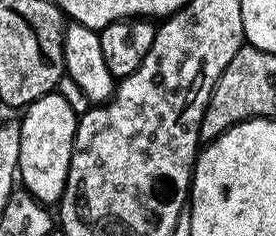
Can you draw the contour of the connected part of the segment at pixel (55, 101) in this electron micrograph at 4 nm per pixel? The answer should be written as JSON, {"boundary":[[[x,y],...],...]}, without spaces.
{"boundary":[[[57,92],[41,96],[22,111],[19,122],[21,132],[21,156],[19,157],[18,181],[37,201],[44,204],[58,203],[67,187],[69,164],[73,156],[75,123],[77,116]]]}

